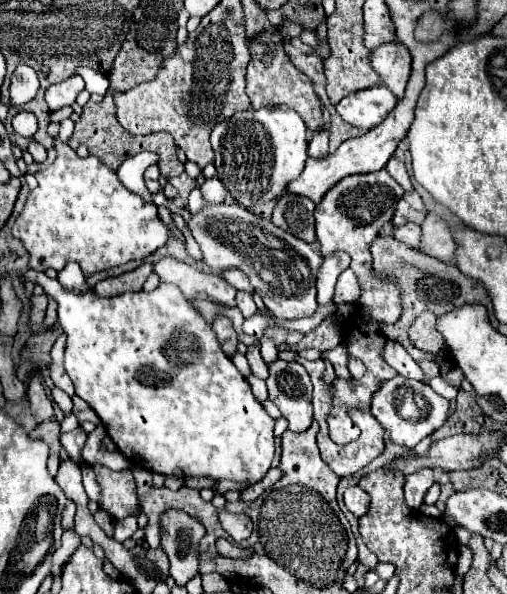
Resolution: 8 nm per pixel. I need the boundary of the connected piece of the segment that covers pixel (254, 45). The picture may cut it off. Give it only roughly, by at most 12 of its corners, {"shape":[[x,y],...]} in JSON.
{"shape":[[286,21],[250,41],[246,93],[252,109],[288,105],[310,131],[324,127],[312,81],[288,59]]}

